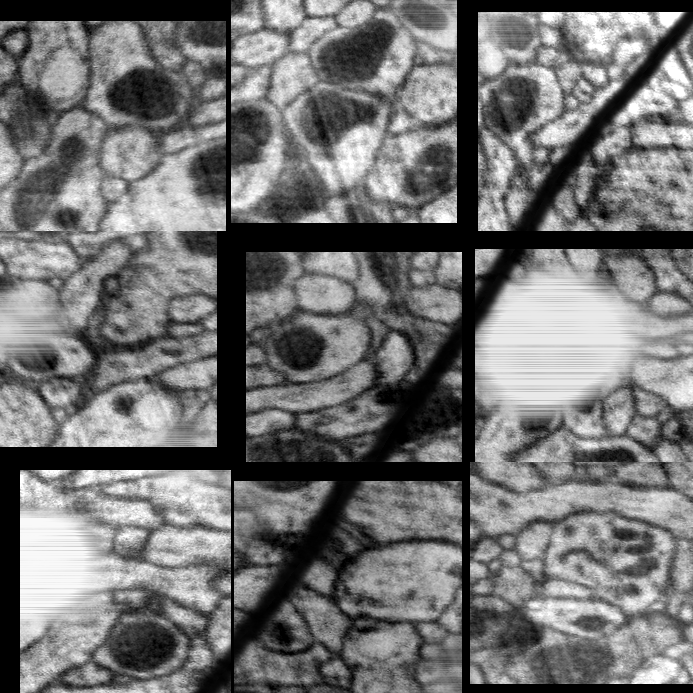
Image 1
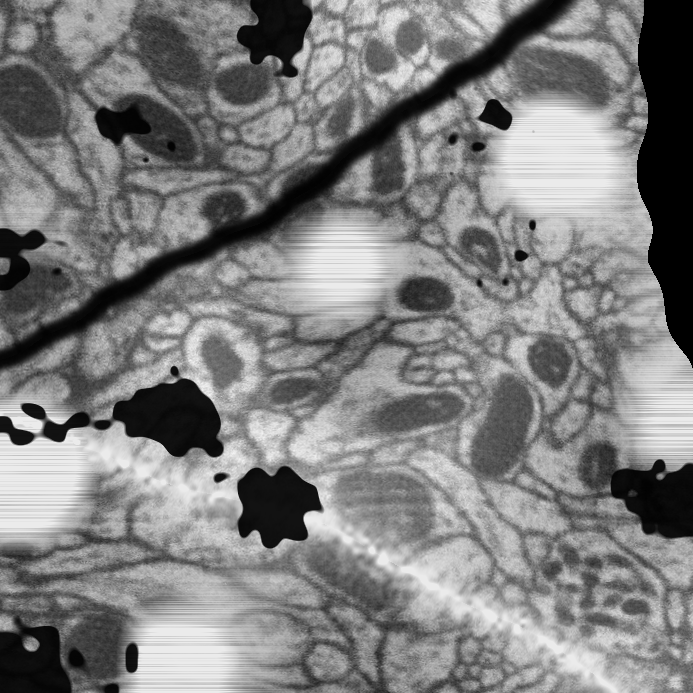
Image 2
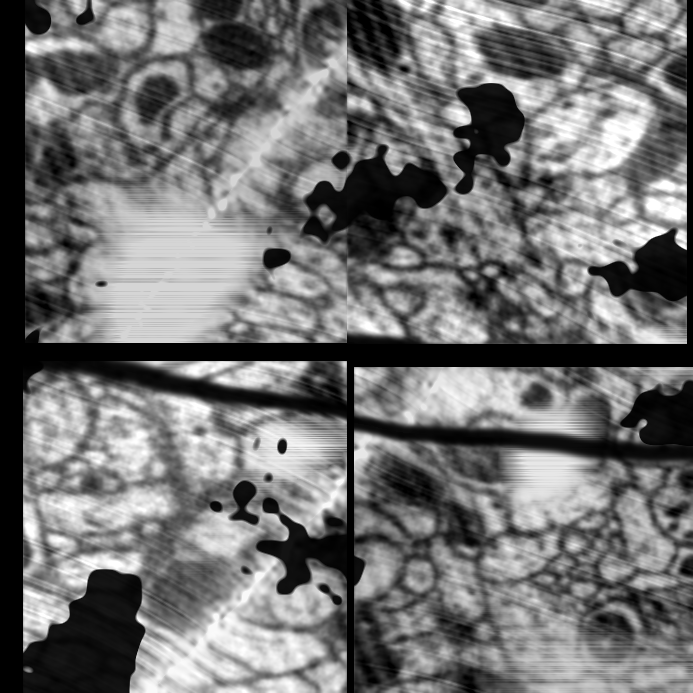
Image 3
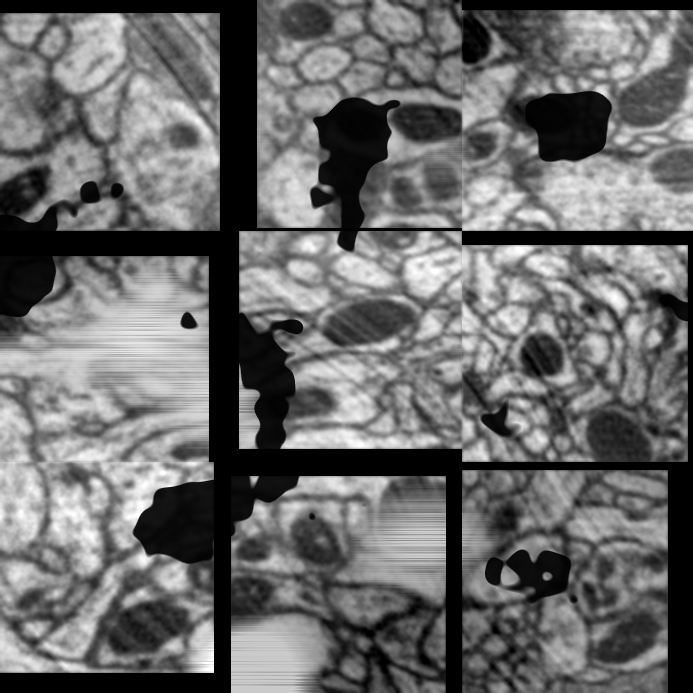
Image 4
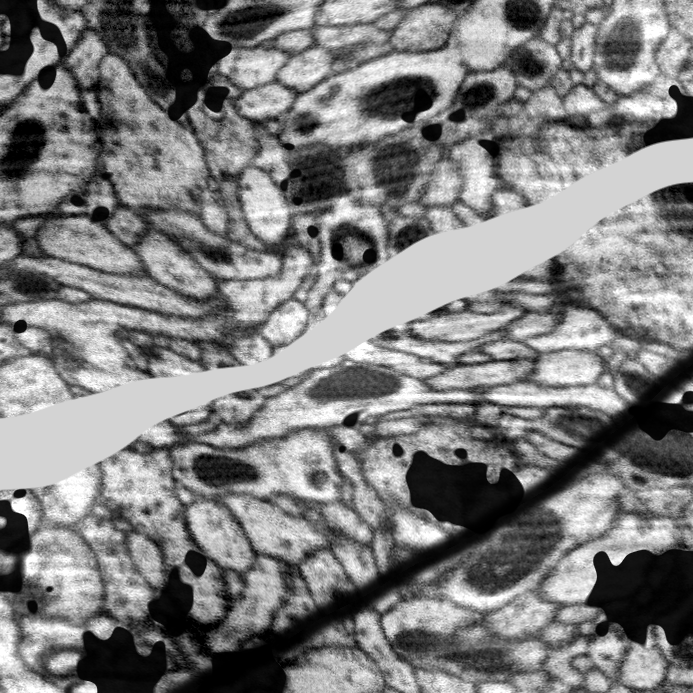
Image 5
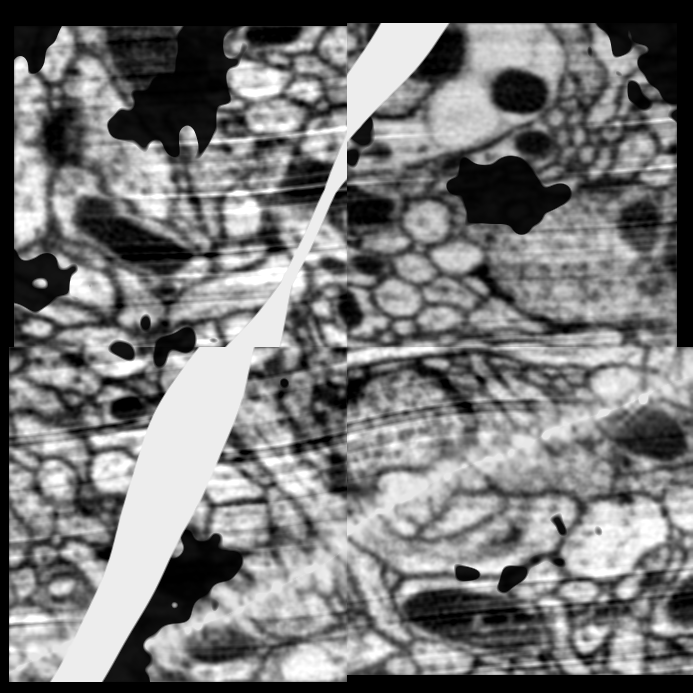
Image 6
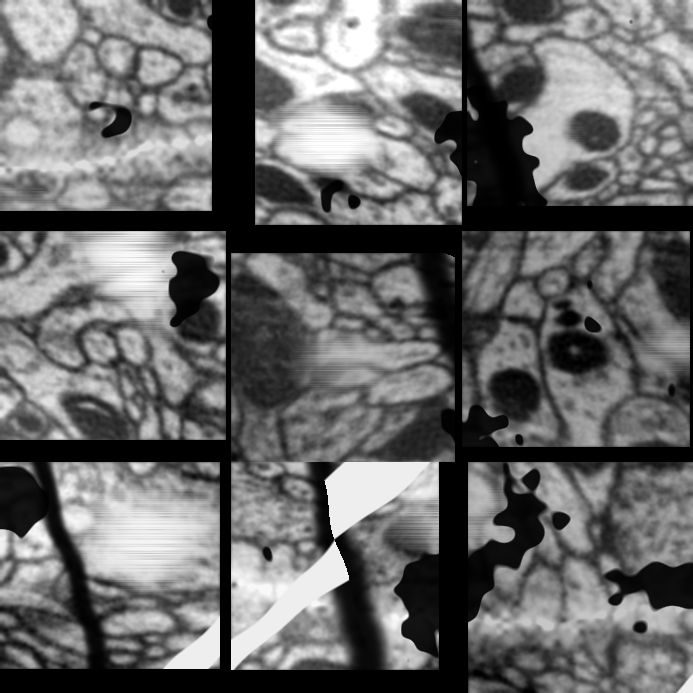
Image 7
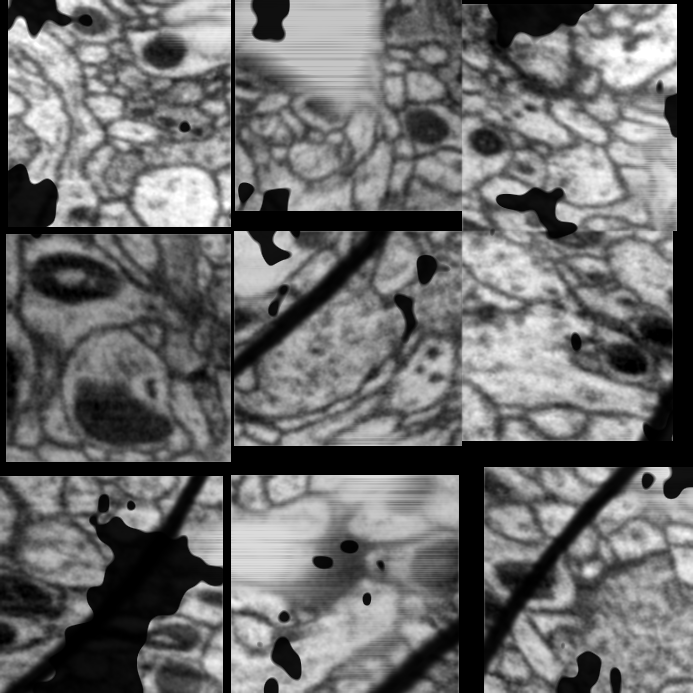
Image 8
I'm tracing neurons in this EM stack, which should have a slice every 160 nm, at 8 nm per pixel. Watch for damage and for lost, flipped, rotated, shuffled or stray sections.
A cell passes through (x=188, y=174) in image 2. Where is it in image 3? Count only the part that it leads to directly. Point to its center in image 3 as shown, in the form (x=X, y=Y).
(x=460, y=114)

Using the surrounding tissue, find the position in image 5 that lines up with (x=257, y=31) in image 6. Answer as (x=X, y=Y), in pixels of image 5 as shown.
(x=257, y=12)

